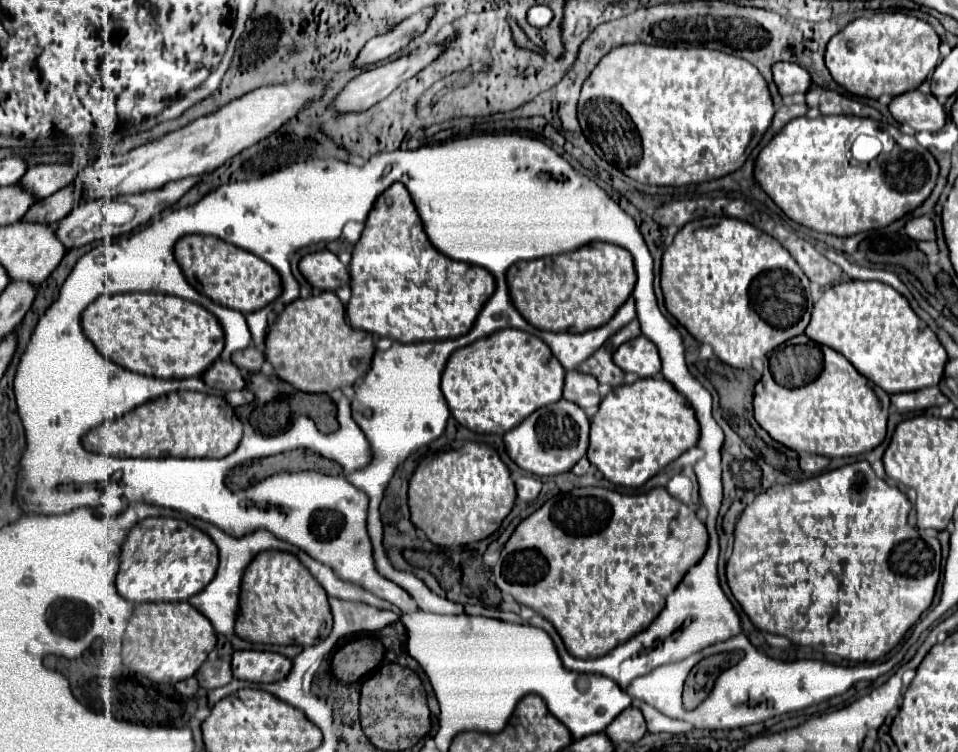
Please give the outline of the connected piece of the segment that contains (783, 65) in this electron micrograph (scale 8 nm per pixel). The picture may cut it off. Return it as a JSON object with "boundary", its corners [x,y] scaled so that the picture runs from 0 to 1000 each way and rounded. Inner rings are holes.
{"boundary":[[[811,82],[807,90],[807,106],[813,117],[815,128],[840,125],[847,117],[847,101],[840,90],[828,82]]]}

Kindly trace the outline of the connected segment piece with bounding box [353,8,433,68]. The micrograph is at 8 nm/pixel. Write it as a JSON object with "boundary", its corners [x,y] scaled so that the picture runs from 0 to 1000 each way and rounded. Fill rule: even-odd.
{"boundary":[[[450,11],[425,24],[423,29],[419,29],[412,40],[400,45],[400,48],[391,48],[387,51],[379,66],[375,69],[375,74],[371,77],[368,88],[371,90],[379,90],[383,85],[391,85],[391,82],[398,82],[402,77],[406,77],[408,72],[416,69],[419,64],[423,64],[431,48],[439,45],[444,37],[446,37],[446,27],[448,21],[452,19]]]}

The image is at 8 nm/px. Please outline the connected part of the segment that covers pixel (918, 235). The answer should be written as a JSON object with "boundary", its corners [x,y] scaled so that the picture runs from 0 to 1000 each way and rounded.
{"boundary":[[[955,287],[955,290],[947,293],[945,309],[953,319],[972,319],[972,311],[976,314],[976,301],[970,287]]]}

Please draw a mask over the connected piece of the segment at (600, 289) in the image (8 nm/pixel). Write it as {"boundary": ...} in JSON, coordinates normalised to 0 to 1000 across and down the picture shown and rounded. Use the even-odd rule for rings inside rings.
{"boundary":[[[619,322],[600,335],[540,348],[529,359],[535,407],[558,436],[573,441],[613,441],[634,431],[663,380],[659,338],[636,322]]]}

